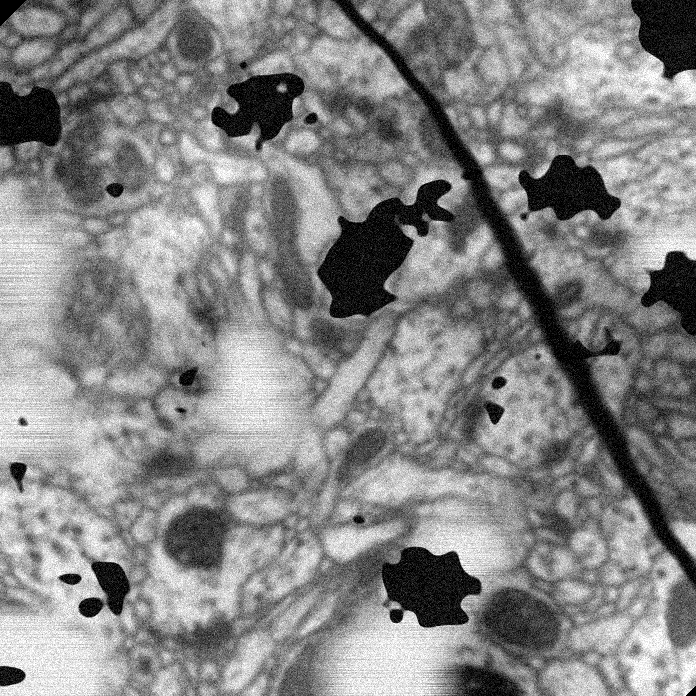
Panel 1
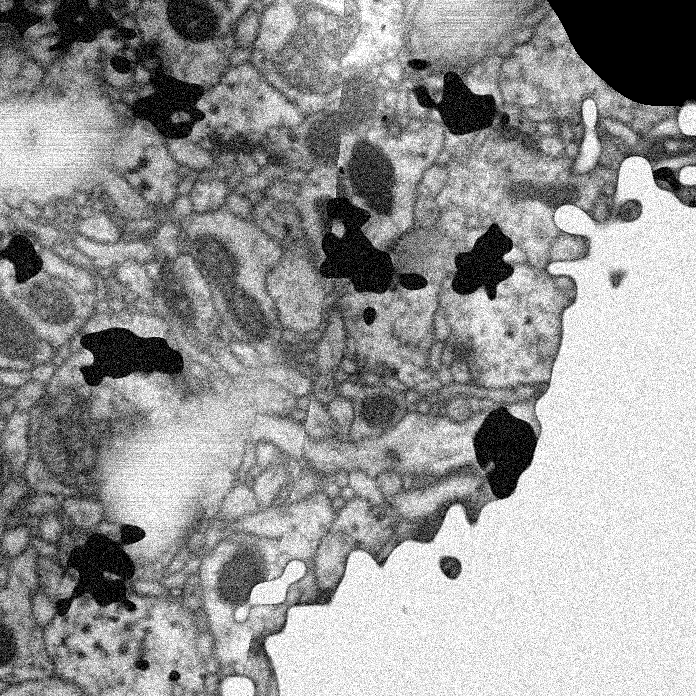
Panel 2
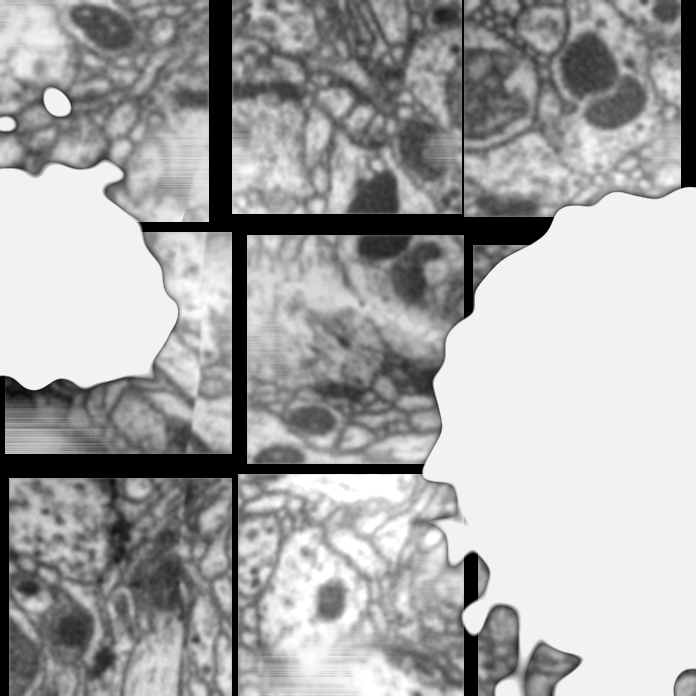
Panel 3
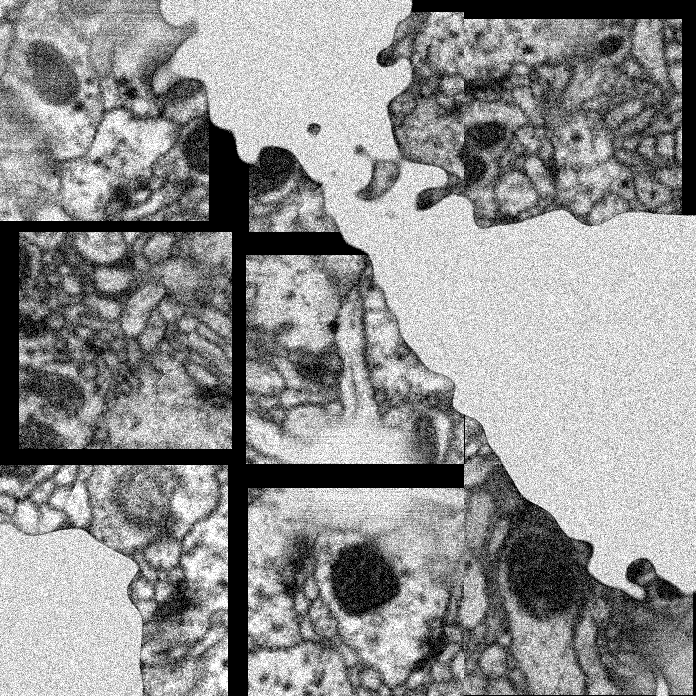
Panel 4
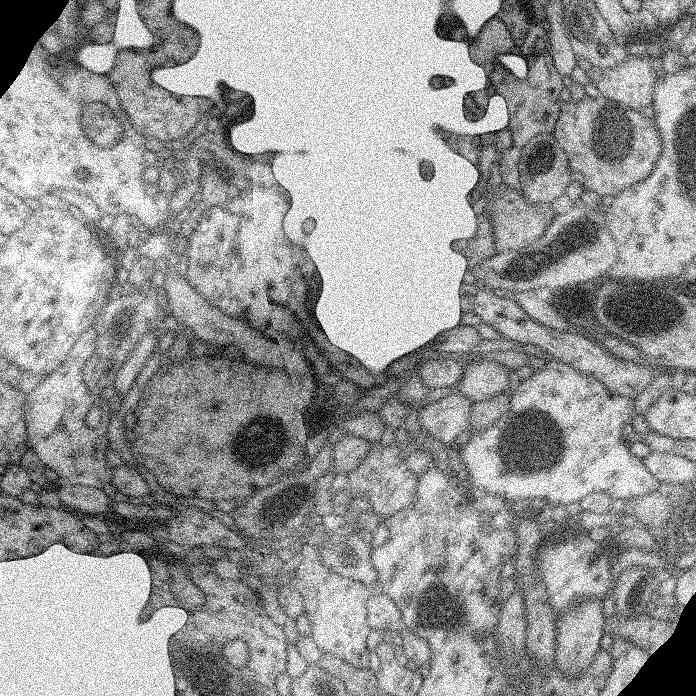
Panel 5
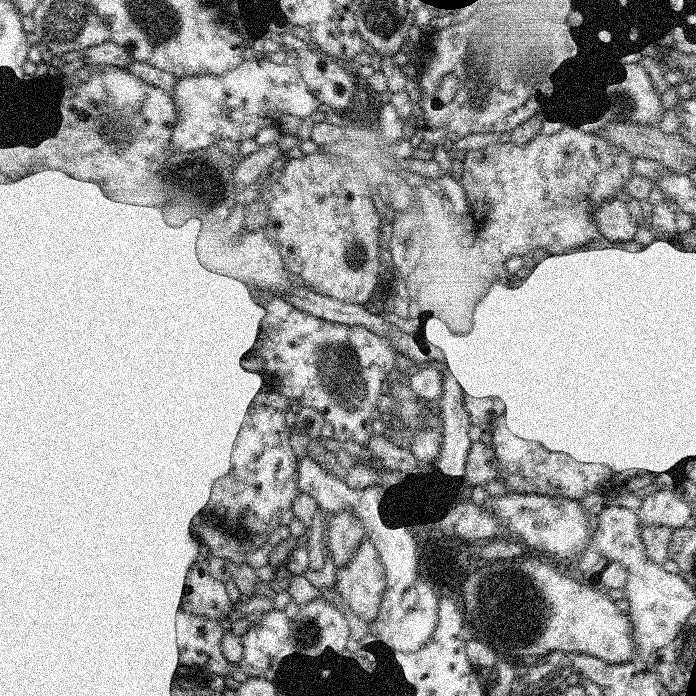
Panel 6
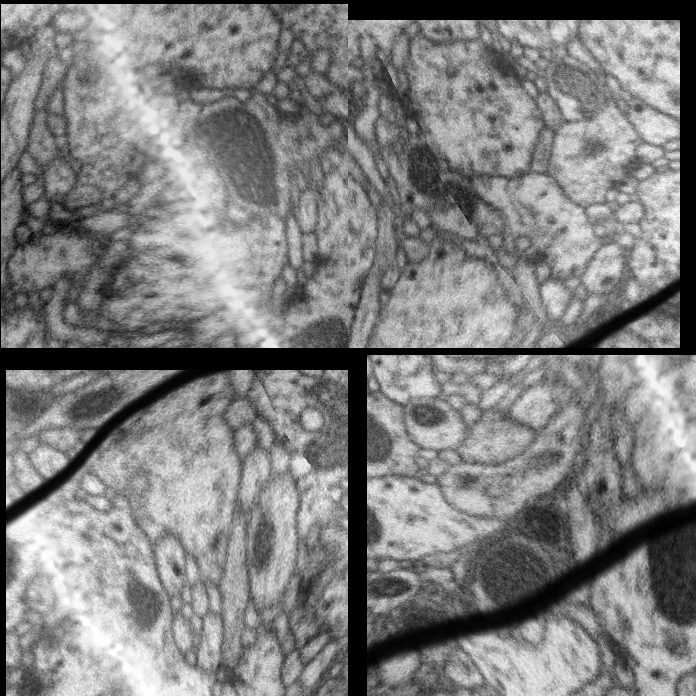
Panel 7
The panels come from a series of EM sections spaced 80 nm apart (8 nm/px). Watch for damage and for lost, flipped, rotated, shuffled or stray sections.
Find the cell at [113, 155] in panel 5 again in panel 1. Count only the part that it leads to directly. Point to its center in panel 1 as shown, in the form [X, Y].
[658, 80]

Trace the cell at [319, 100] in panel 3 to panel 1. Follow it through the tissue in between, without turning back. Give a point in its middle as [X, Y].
[506, 176]

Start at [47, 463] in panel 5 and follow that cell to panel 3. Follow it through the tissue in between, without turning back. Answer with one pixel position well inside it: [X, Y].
[522, 177]

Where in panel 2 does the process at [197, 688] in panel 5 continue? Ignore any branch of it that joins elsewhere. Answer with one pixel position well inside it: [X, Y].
[15, 315]

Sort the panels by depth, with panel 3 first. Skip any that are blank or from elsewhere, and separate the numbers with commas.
3, 2, 1, 4, 6, 7, 5

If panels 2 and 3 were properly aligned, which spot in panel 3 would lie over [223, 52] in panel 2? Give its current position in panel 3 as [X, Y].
[561, 129]

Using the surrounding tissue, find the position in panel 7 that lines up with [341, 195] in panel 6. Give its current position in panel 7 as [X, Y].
[467, 338]

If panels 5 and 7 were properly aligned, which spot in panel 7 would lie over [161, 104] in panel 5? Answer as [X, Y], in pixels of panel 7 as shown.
[240, 40]

